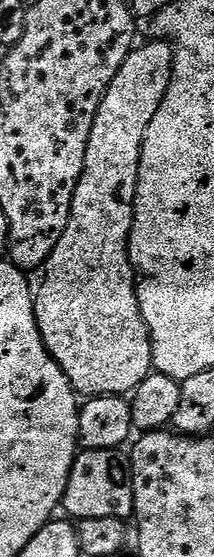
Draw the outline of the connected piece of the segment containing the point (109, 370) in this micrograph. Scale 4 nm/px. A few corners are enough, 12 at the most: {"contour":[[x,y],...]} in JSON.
{"contour":[[133,47],[102,98],[34,292],[84,398],[154,371],[128,257],[144,135],[174,48]]}

